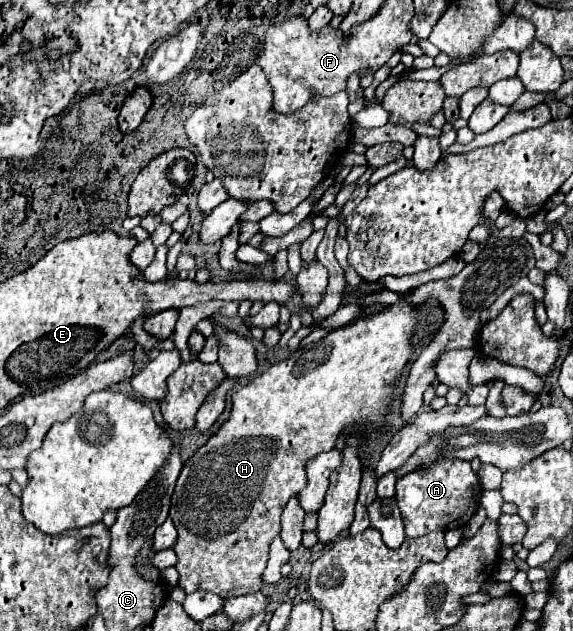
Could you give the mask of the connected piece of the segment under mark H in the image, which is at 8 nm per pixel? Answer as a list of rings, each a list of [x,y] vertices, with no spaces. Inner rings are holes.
[[[400,300],[384,312],[362,316],[350,326],[336,328],[312,346],[298,348],[288,360],[278,362],[232,394],[232,410],[228,420],[184,462],[172,494],[170,520],[178,530],[178,540],[172,550],[178,556],[178,586],[186,594],[210,590],[228,600],[234,596],[260,592],[264,586],[260,576],[268,562],[270,540],[280,534],[280,510],[288,498],[302,490],[306,482],[304,466],[308,458],[332,450],[344,430],[378,424],[386,418],[394,384],[412,354],[410,338],[418,318],[418,310],[410,302]],[[266,442],[270,446],[268,462]]]

